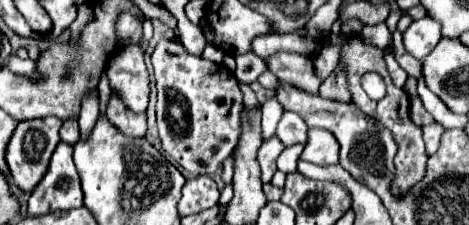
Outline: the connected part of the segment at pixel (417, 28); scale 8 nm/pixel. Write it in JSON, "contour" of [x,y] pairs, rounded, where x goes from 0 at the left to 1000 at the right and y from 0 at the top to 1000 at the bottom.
{"contour":[[[915,76],[881,93],[859,147],[859,191],[868,236],[893,271],[928,218],[936,173],[940,173],[940,111]]]}

